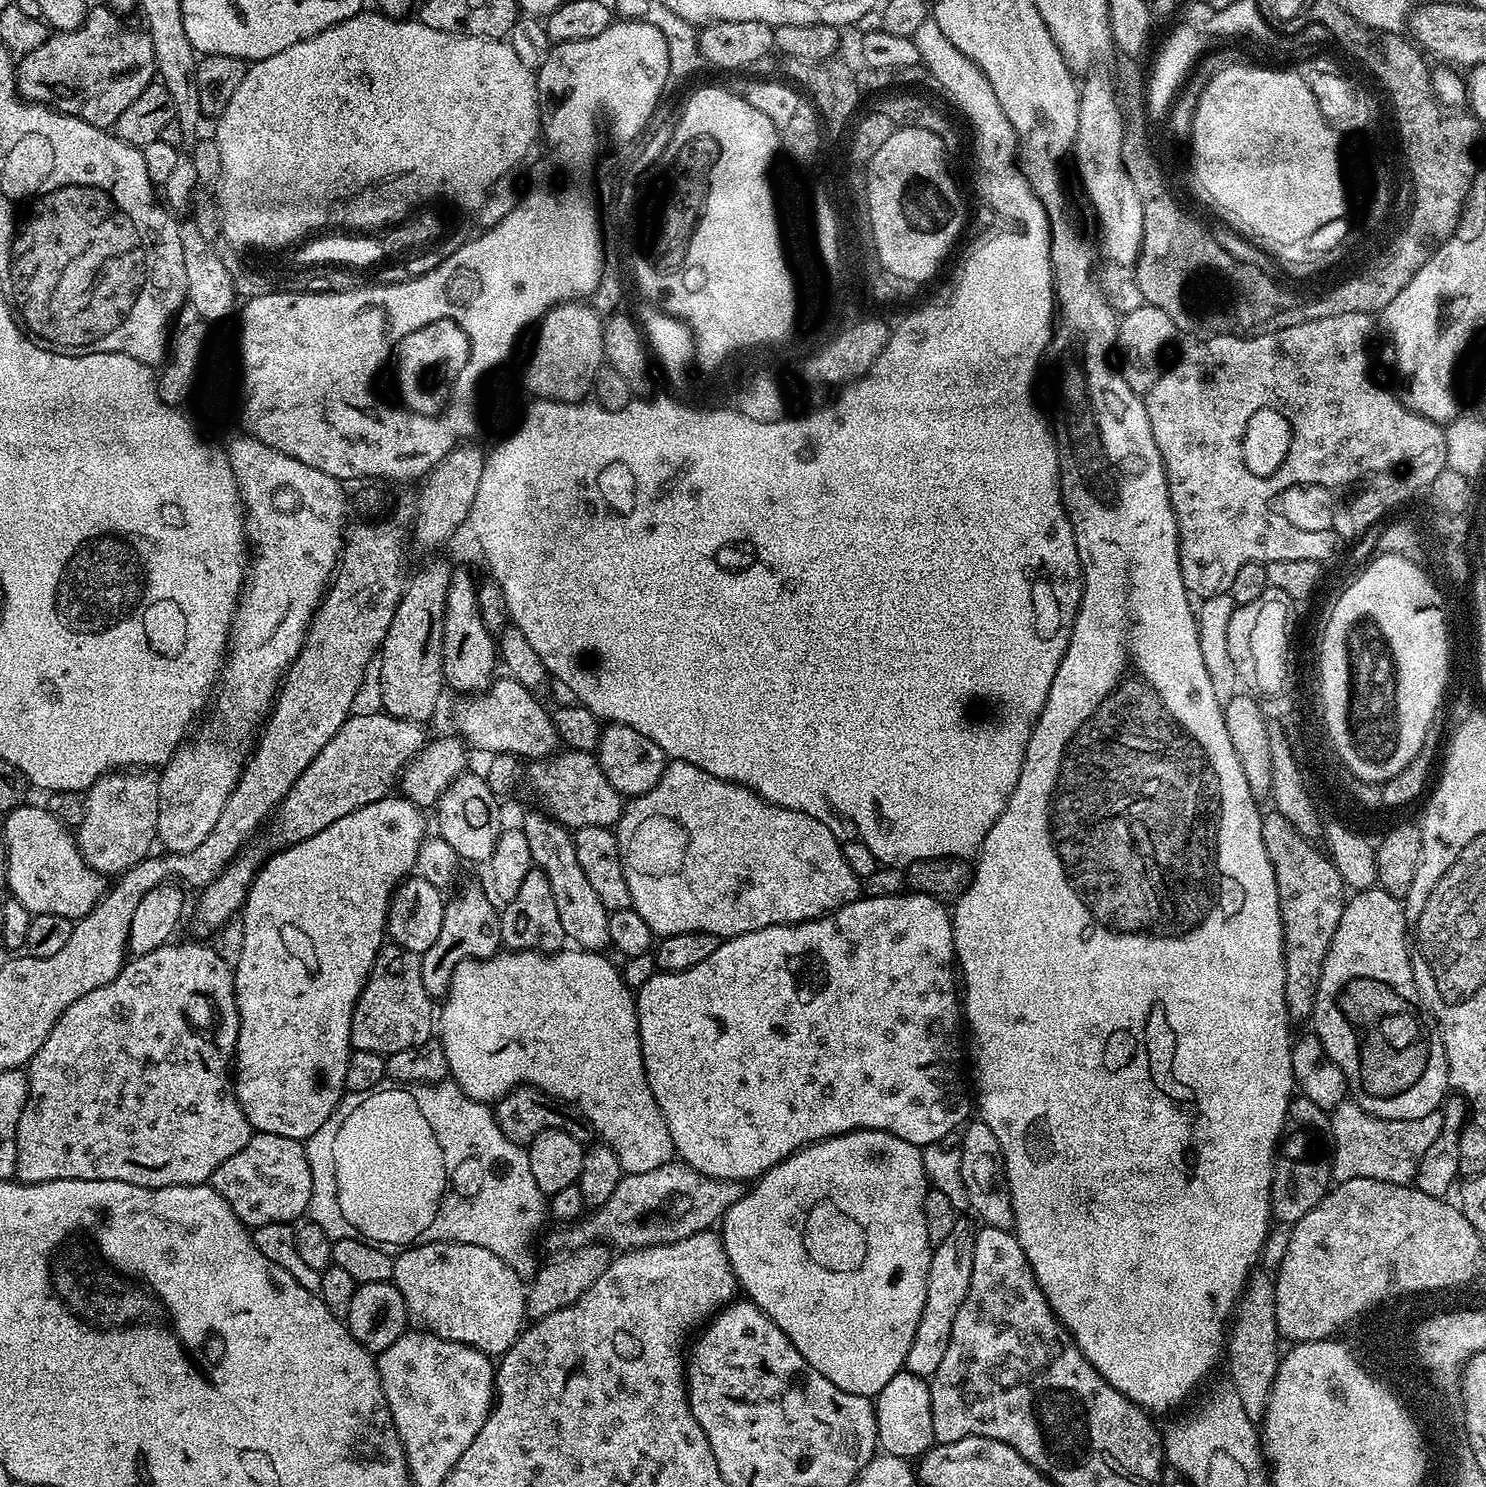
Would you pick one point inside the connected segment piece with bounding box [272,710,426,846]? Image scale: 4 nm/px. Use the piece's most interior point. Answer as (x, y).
(361, 764)

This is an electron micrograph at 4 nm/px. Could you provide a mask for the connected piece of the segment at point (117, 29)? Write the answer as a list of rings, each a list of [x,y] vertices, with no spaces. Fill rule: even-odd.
[[[107,6],[89,7],[88,16],[82,22],[82,26],[78,26],[69,32],[53,31],[49,35],[48,40],[42,46],[38,46],[34,50],[23,53],[19,57],[16,64],[16,91],[25,101],[34,104],[47,104],[53,108],[55,112],[61,112],[67,116],[74,118],[82,118],[82,122],[90,122],[90,126],[98,126],[99,128],[111,129],[118,122],[118,118],[122,114],[122,110],[126,110],[126,106],[130,106],[130,102],[134,102],[134,98],[138,98],[138,94],[142,94],[142,90],[146,90],[148,85],[153,83],[154,77],[157,75],[154,46],[151,45],[151,36],[143,27],[135,28],[132,24],[127,24],[128,21],[123,15],[117,15]]]

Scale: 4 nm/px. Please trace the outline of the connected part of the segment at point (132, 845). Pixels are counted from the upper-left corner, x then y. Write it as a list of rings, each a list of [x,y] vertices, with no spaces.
[[[117,770],[100,776],[86,789],[84,805],[86,818],[82,818],[80,827],[75,829],[76,845],[80,848],[82,858],[91,868],[101,874],[119,874],[132,868],[153,851],[152,844],[157,843],[158,826],[158,786],[157,773],[152,770]]]

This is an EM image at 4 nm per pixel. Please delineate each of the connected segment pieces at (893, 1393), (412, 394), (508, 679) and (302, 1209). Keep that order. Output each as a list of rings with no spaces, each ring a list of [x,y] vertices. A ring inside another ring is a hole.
[[[907,1370],[894,1374],[894,1378],[890,1378],[890,1382],[886,1382],[886,1386],[882,1386],[880,1393],[874,1397],[874,1403],[878,1426],[876,1439],[887,1455],[911,1461],[923,1456],[936,1443],[932,1390],[925,1377],[915,1376]]]
[[[434,320],[432,323],[422,326],[418,330],[414,330],[410,334],[406,334],[398,343],[396,343],[394,349],[394,364],[396,360],[396,388],[400,391],[399,403],[403,407],[407,408],[409,412],[417,412],[418,414],[426,414],[427,416],[436,416],[438,412],[438,404],[436,408],[436,399],[439,398],[440,392],[436,387],[439,384],[444,384],[444,386],[451,385],[452,381],[455,380],[456,375],[462,370],[462,366],[466,366],[468,361],[468,336],[462,331],[457,324],[452,323],[450,320]]]
[[[508,674],[493,679],[482,692],[468,694],[456,708],[456,724],[465,745],[477,748],[480,752],[495,754],[508,752],[511,756],[525,761],[547,758],[561,747],[562,741],[552,722],[549,709],[539,704],[537,697],[521,682]]]
[[[256,1132],[234,1154],[214,1170],[211,1186],[234,1210],[234,1214],[249,1229],[266,1226],[270,1222],[292,1224],[307,1213],[312,1197],[312,1175],[308,1149],[301,1141],[282,1134]]]

